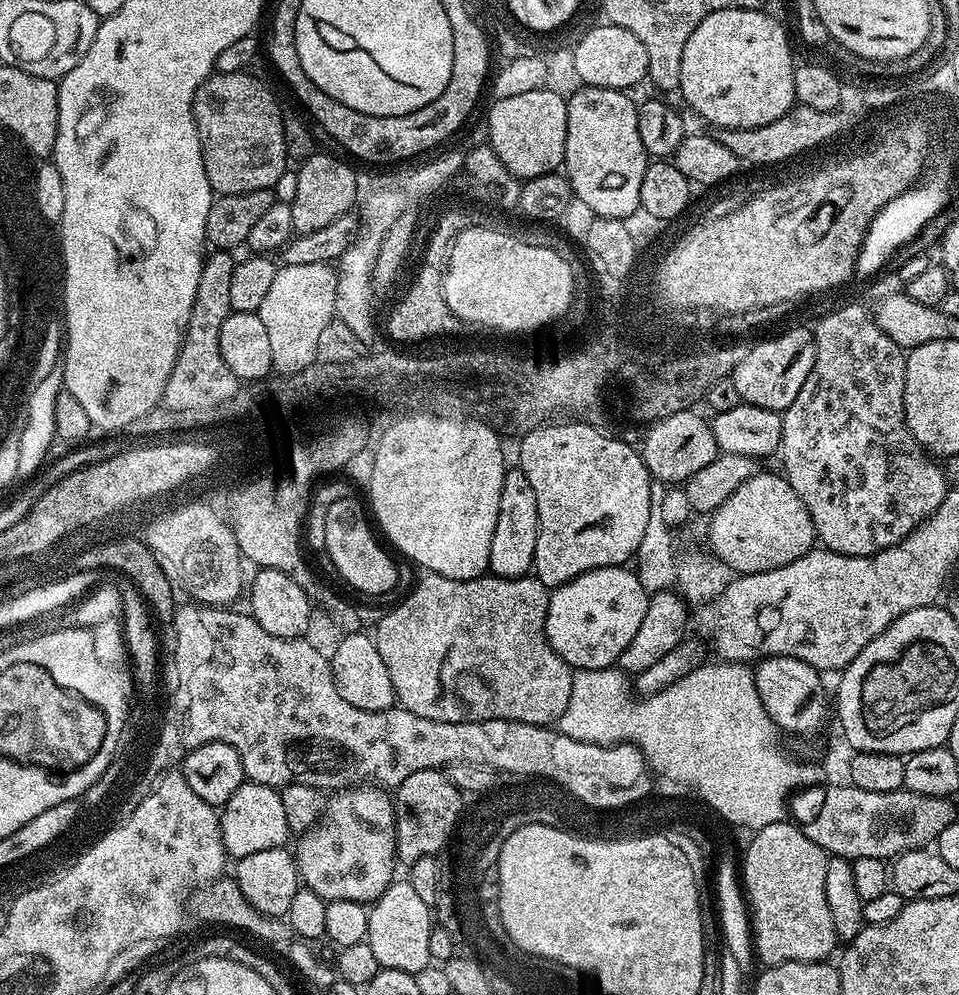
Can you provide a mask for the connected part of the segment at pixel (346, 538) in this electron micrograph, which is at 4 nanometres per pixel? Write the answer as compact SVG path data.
M356 498L334 502L334 506L326 510L324 551L330 554L330 562L334 562L336 576L344 579L354 591L364 596L384 596L396 584L396 564L388 557L389 549L376 541L377 533L366 512L365 516Z

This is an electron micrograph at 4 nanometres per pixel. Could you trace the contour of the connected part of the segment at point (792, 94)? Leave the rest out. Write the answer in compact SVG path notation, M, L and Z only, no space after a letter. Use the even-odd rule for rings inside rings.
M729 6L710 14L706 18L702 18L702 22L698 22L694 34L690 34L690 38L686 38L686 50L682 50L682 74L680 75L678 92L679 95L684 95L685 102L702 119L709 120L712 126L716 128L757 128L758 126L766 126L770 122L785 116L797 103L796 91L794 90L796 64L794 59L792 60L792 44L788 41L788 32L774 17L767 16L766 13L767 11L764 10L746 10L745 8Z

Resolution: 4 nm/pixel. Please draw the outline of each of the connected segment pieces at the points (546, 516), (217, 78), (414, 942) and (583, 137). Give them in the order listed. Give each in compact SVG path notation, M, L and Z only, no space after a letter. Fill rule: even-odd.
M544 424L540 428L532 429L519 437L521 448L521 462L519 467L526 474L530 481L530 486L534 490L534 498L538 498L538 542L534 550L532 566L534 575L545 584L550 590L560 588L566 582L586 574L590 570L599 568L619 568L627 565L637 555L639 543L642 540L642 534L646 529L646 524L650 519L650 486L653 480L652 475L648 473L648 467L644 464L643 455L631 443L623 438L615 440L612 436L607 436L606 431L599 427L592 427L586 424Z
M216 72L198 89L192 103L206 178L213 193L221 196L275 189L290 164L282 108L276 105L275 94L250 73Z
M400 878L389 884L377 900L369 907L370 926L366 943L374 950L381 968L402 970L415 974L430 964L429 939L434 927L433 909L414 891L407 879ZM400 880L400 881L399 881Z
M580 86L573 96L567 97L568 117L566 118L566 154L563 171L572 188L572 195L579 199L590 213L597 217L624 220L640 207L639 190L642 189L644 171L650 157L644 151L642 138L638 138L638 104L631 100L627 91L618 88L596 88Z

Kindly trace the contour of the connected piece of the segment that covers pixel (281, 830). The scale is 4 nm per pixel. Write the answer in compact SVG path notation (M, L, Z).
M245 782L230 794L230 798L218 812L220 833L224 851L229 857L239 858L246 854L258 854L258 850L285 847L289 842L290 829L286 820L285 807L277 789L261 784Z

